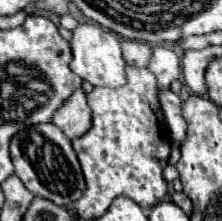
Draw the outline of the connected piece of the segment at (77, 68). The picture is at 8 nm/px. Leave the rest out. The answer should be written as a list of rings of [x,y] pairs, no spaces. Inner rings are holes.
[[[81,23],[73,31],[71,39],[71,71],[77,73],[81,79],[89,81],[91,85],[105,85],[105,87],[121,87],[125,83],[125,61],[121,57],[121,43],[119,37],[97,23]]]

